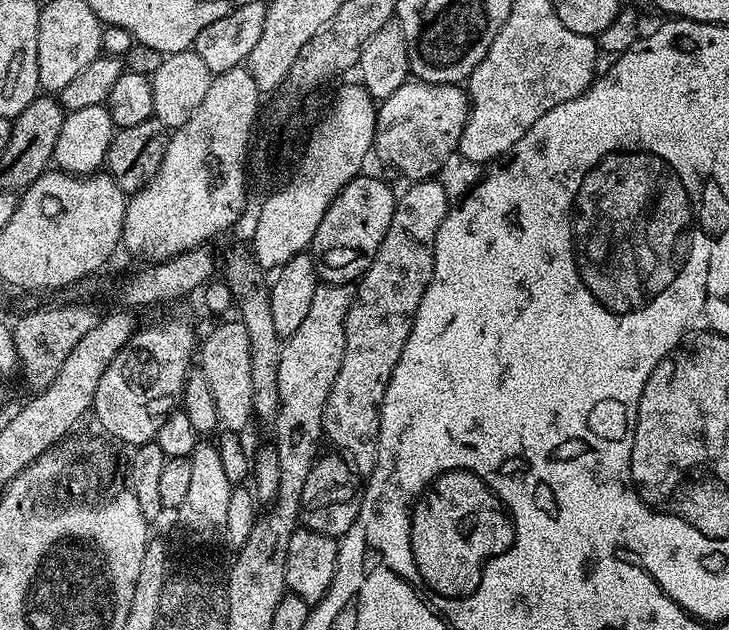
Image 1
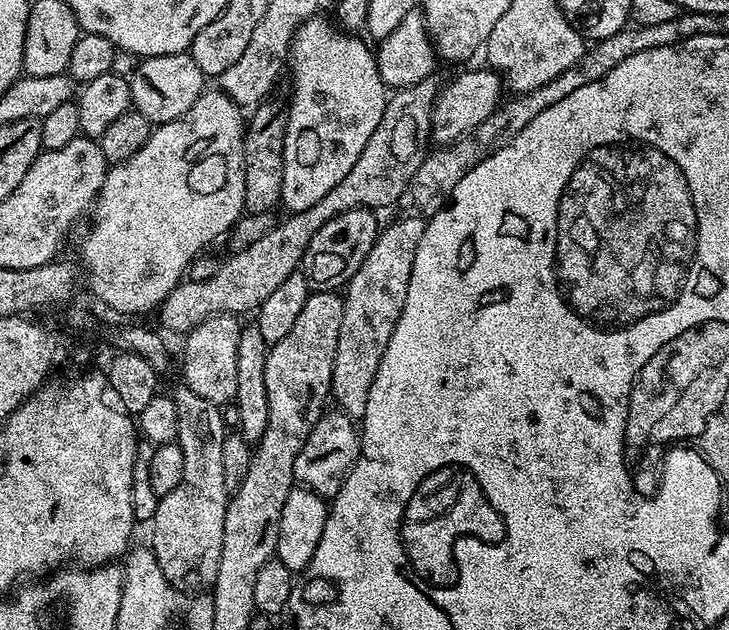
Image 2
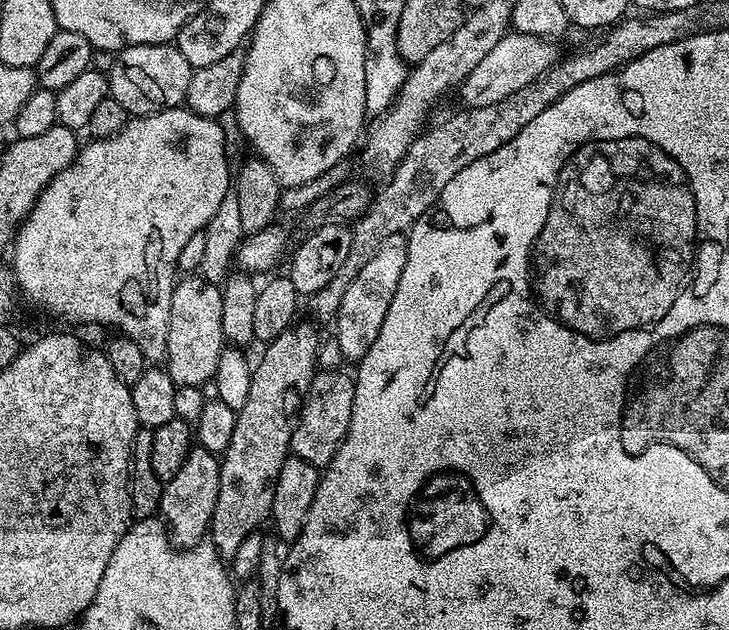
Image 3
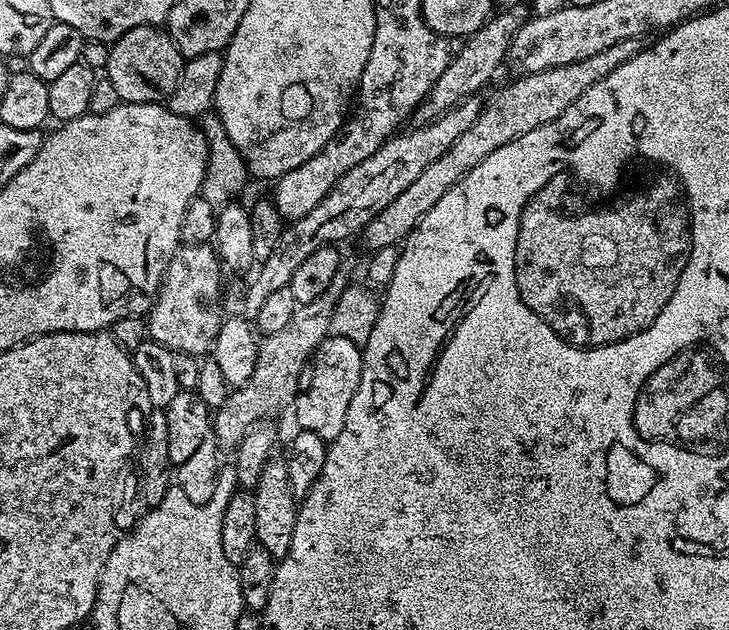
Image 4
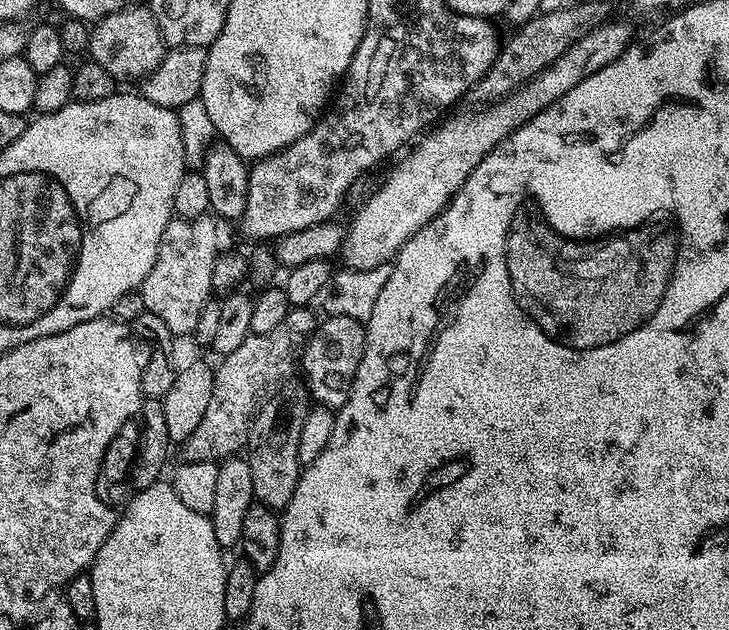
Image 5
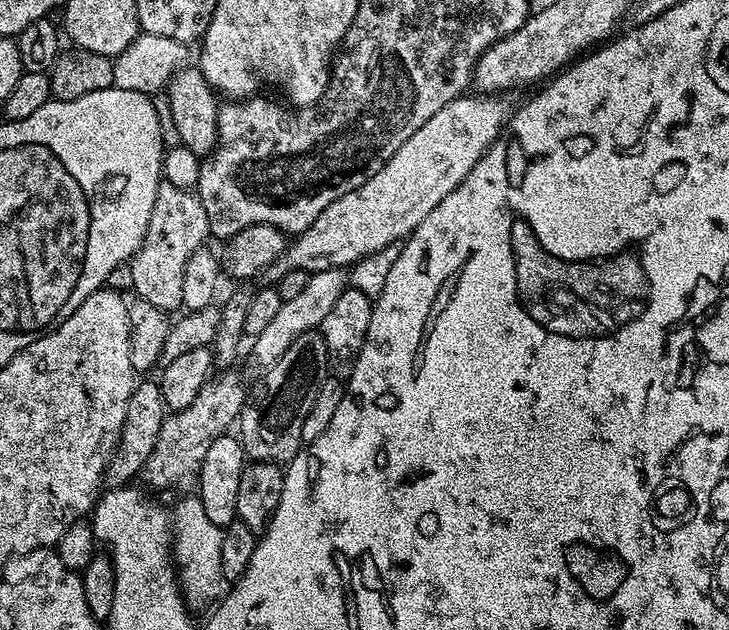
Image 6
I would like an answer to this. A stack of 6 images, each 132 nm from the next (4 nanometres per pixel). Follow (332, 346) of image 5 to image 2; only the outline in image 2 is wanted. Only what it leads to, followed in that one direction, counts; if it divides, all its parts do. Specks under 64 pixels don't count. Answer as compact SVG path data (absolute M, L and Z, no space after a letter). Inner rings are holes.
M339 410L325 411L314 422L298 458L294 458L294 477L303 487L319 496L331 498L338 494L342 482L350 474L360 456L360 433L353 417Z

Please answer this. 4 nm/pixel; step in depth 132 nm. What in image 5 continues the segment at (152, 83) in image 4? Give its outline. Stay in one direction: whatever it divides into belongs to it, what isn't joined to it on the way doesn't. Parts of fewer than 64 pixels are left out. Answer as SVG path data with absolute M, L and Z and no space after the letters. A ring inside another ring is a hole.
M133 6L123 8L114 14L104 16L101 20L95 21L91 25L92 33L88 36L88 52L91 63L102 66L102 70L106 70L106 74L115 76L117 81L132 80L143 78L150 75L157 66L164 60L166 45L164 35L158 30L158 22L154 18L154 14L146 6Z

